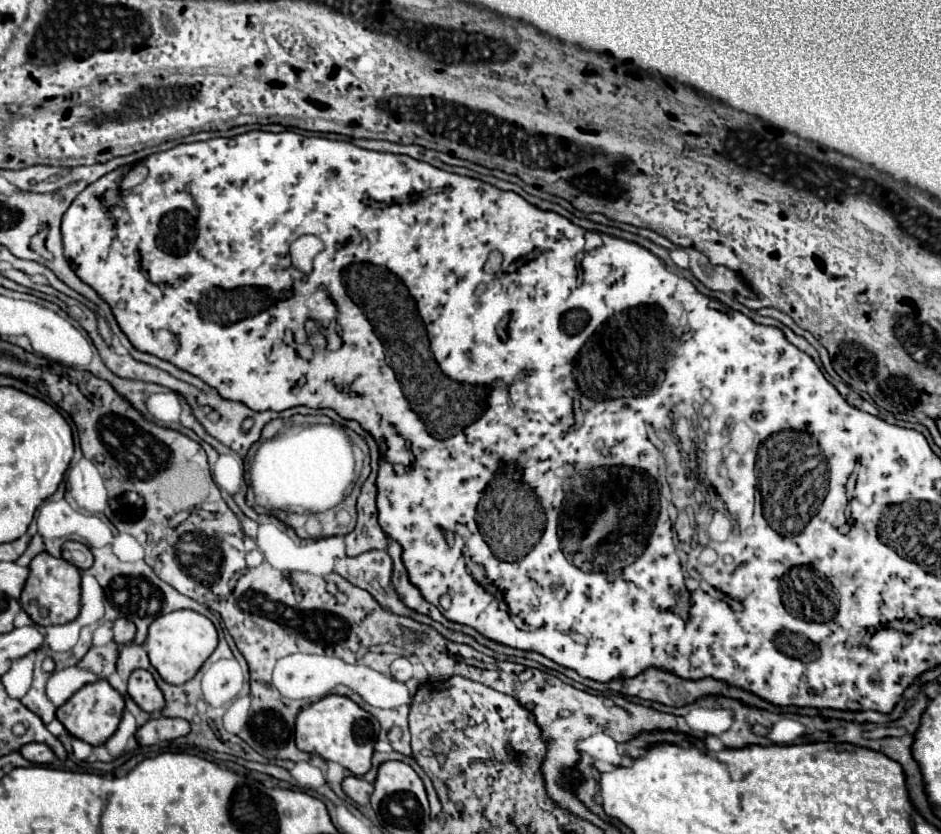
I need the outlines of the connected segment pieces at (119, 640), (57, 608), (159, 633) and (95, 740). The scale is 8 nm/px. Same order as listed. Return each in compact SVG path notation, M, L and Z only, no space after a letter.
M117 619L113 623L113 633L115 633L115 643L117 645L127 645L135 637L135 625L129 619Z
M47 551L33 557L29 565L29 577L21 593L21 607L37 625L59 625L69 623L79 615L81 597L81 571L65 559L57 559Z
M185 609L173 611L169 615L157 617L157 621L151 623L145 647L149 653L149 661L157 669L161 679L171 685L179 685L189 681L205 663L205 659L215 651L217 631L207 617L195 611L185 611Z
M99 679L95 683L83 685L65 705L57 709L57 719L63 723L63 727L77 739L89 743L89 745L103 745L117 729L121 715L125 709L125 701L119 691L115 691L105 679Z

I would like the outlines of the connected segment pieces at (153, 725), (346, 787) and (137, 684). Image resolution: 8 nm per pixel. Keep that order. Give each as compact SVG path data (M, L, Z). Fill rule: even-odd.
M151 719L137 729L135 739L139 745L155 745L159 741L171 741L189 733L189 723L185 719Z
M349 775L343 779L343 791L347 793L347 797L351 797L357 805L367 805L369 803L369 795L373 793L373 785L367 783L361 777Z
M137 669L137 671L131 673L131 677L129 677L129 695L147 713L161 711L165 707L165 699L161 695L159 687L155 685L155 679L149 671Z

